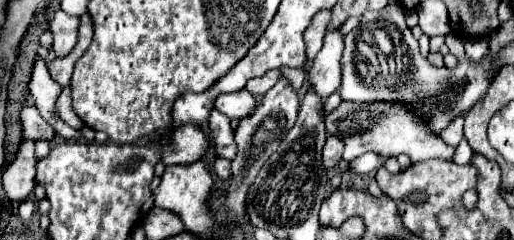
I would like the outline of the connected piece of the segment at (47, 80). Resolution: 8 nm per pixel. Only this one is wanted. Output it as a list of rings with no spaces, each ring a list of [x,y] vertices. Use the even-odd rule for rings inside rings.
[[[38,59],[32,69],[32,79],[30,79],[30,93],[36,99],[36,107],[60,137],[78,141],[82,137],[82,133],[68,127],[56,113],[56,101],[58,101],[60,91],[62,91],[62,87],[56,81],[52,81],[52,77],[46,69],[46,61]]]

